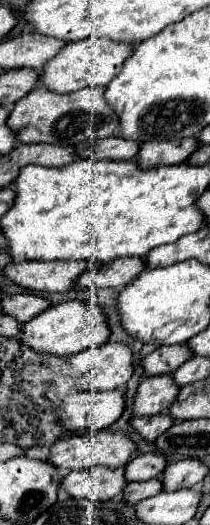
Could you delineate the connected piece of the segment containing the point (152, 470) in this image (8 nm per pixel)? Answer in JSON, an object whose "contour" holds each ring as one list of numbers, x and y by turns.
{"contour":[[143,454,135,456,125,466,125,480,127,482,145,482,157,478,165,468,165,458,159,454]]}

